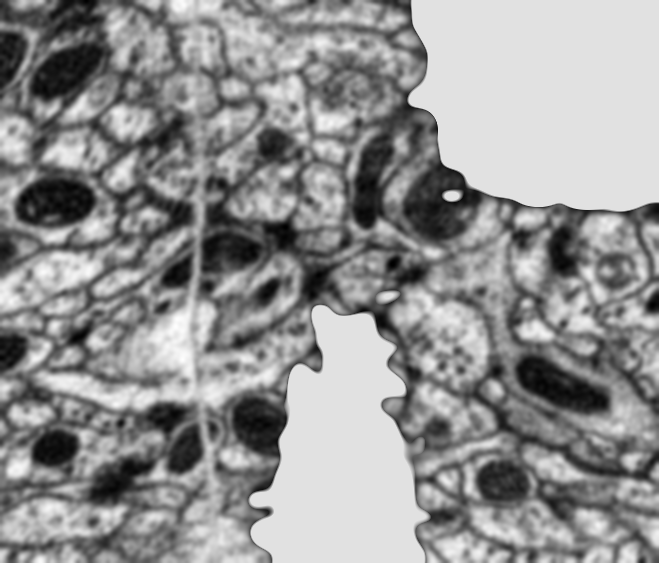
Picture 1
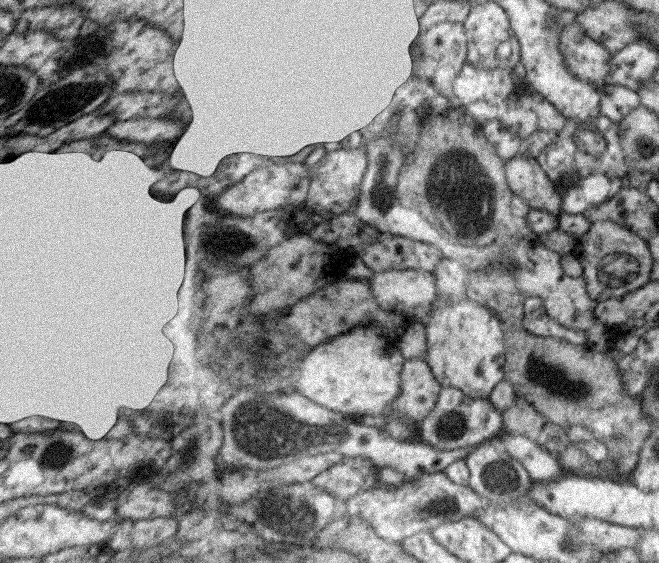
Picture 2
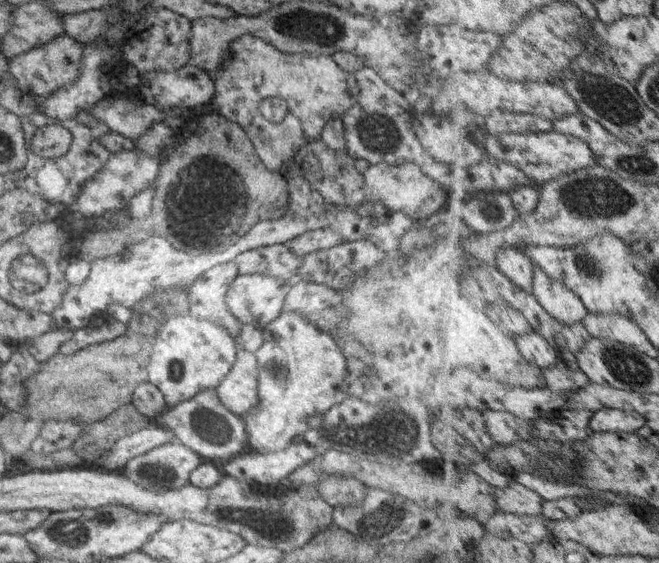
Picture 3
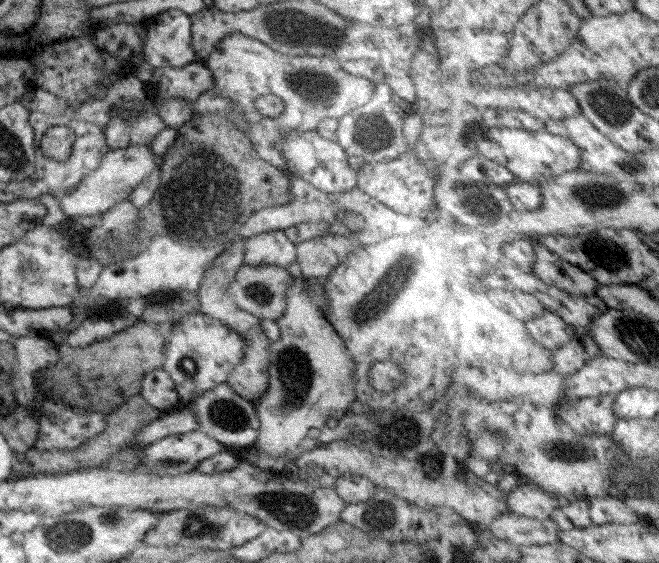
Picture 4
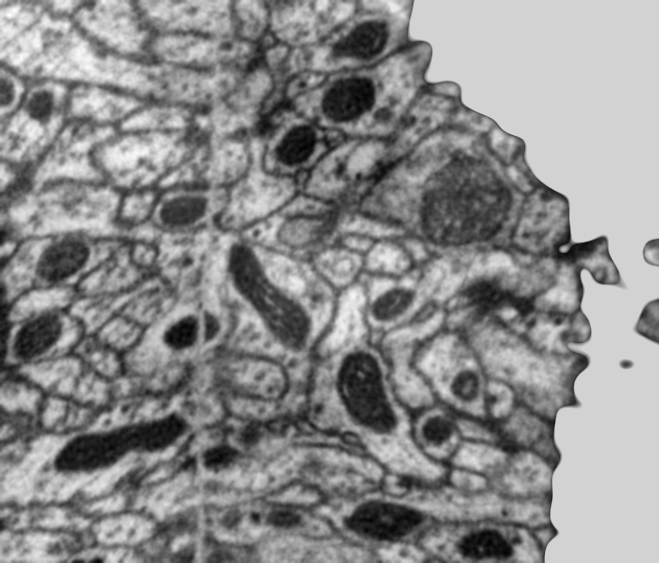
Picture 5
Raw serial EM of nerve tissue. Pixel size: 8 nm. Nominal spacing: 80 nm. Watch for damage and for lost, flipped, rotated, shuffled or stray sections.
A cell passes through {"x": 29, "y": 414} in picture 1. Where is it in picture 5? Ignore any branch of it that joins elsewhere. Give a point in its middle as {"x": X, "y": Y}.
{"x": 14, "y": 397}

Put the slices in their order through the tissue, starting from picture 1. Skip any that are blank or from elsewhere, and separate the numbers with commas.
1, 2, 3, 4, 5

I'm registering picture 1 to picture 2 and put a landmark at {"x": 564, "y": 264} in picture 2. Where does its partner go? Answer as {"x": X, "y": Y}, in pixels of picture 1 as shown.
{"x": 557, "y": 265}

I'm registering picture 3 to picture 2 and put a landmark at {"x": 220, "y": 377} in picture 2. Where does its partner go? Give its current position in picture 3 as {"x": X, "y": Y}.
{"x": 421, "y": 377}

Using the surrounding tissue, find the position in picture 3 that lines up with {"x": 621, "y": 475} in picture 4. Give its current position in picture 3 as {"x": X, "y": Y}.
{"x": 613, "y": 473}

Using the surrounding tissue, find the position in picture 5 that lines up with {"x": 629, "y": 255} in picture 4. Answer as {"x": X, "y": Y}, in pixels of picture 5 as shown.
{"x": 43, "y": 261}

